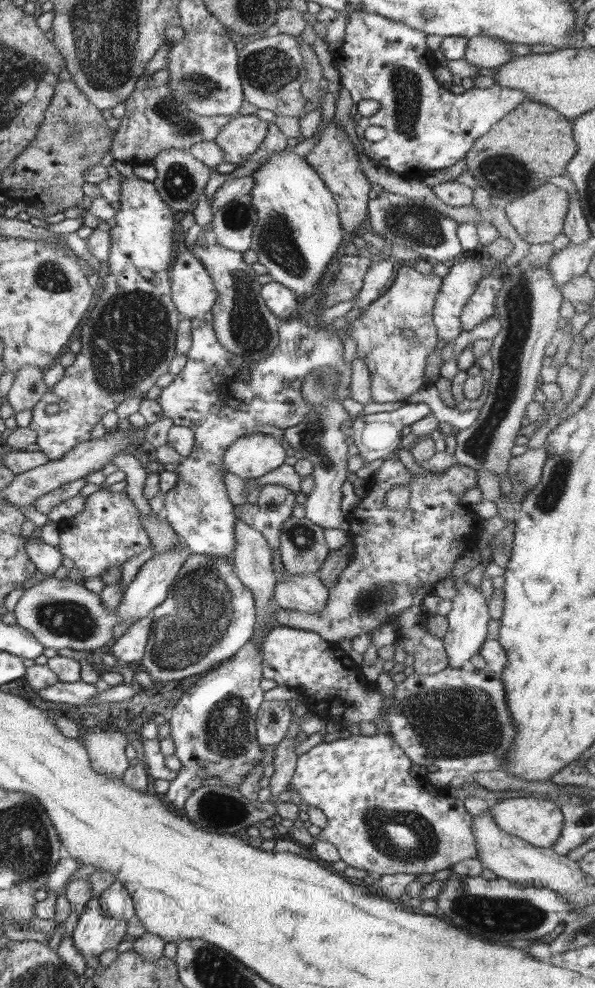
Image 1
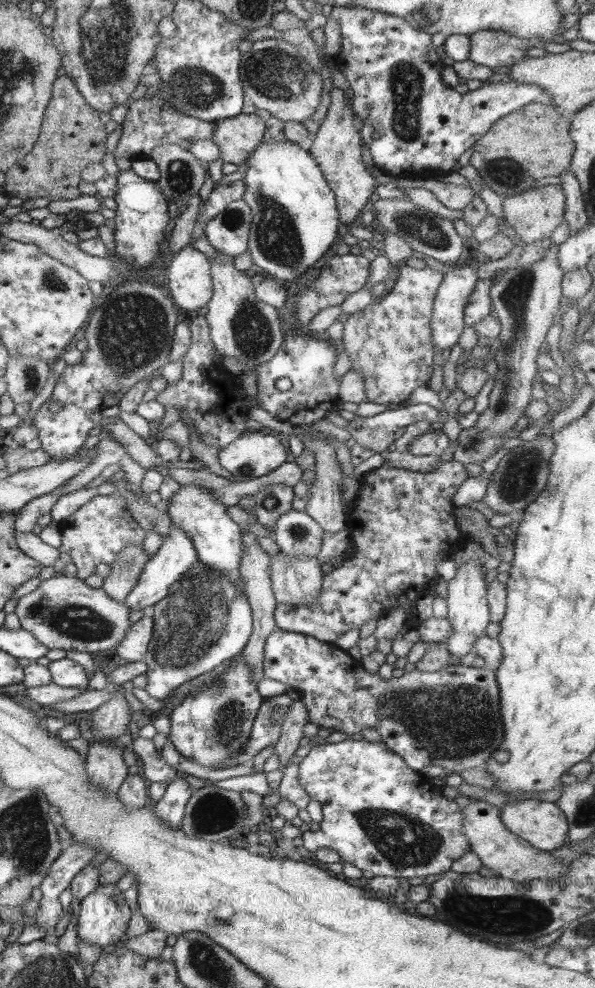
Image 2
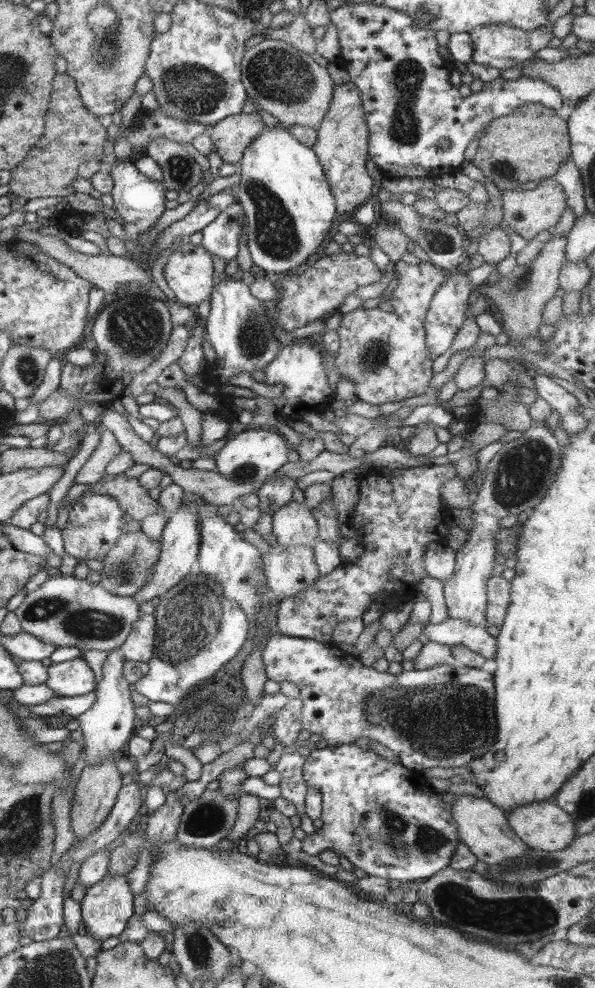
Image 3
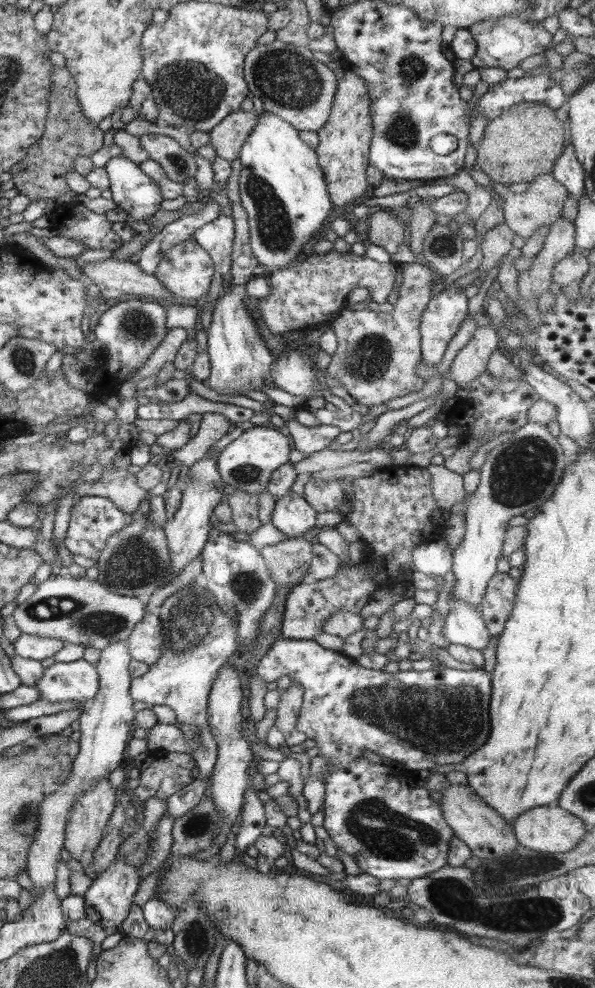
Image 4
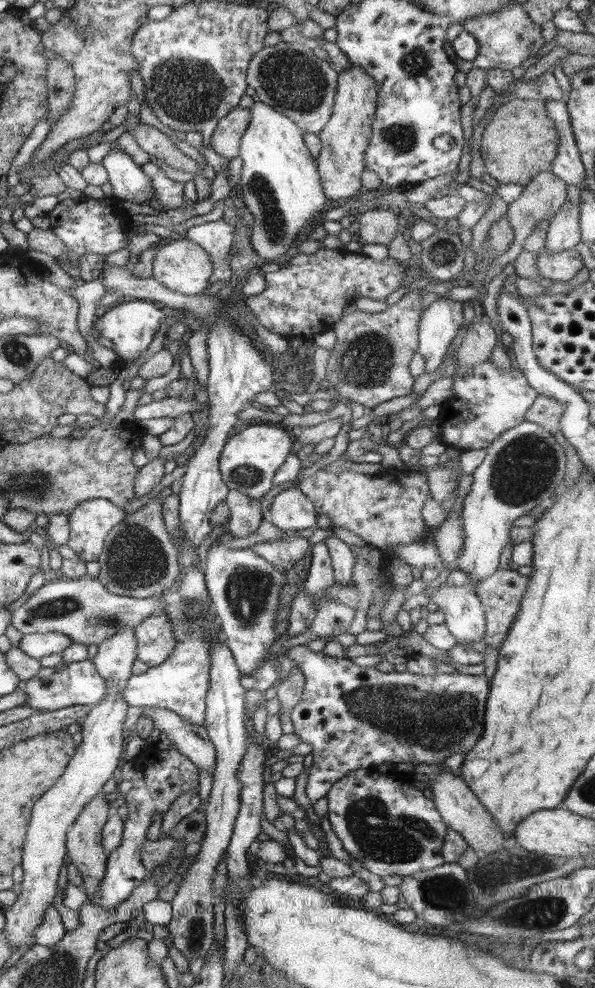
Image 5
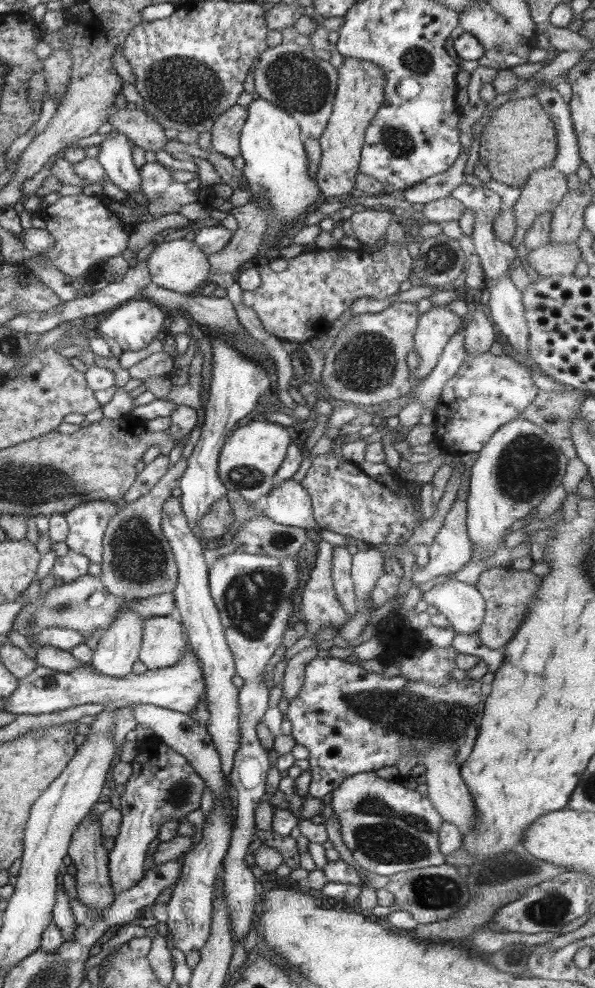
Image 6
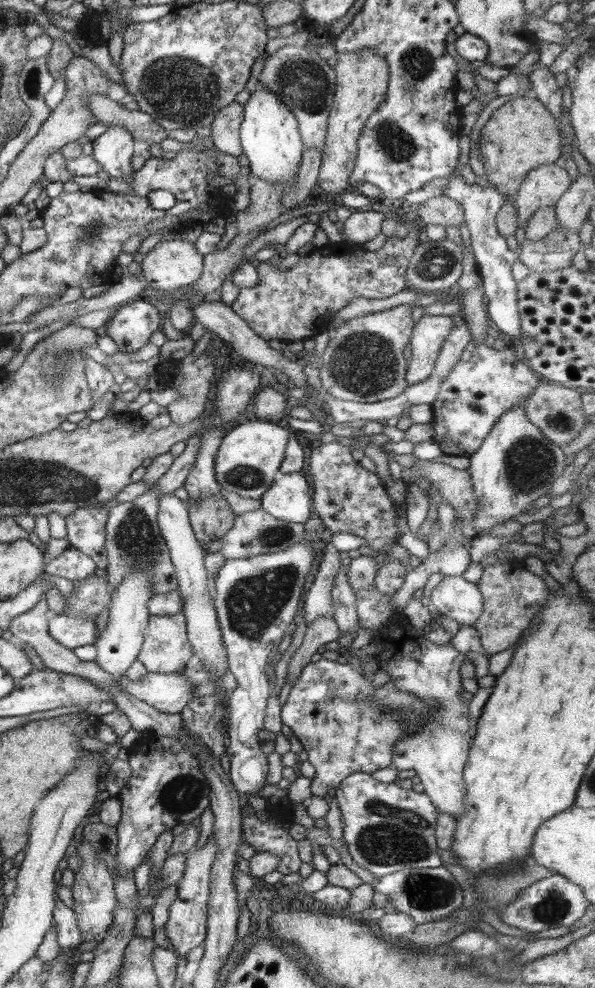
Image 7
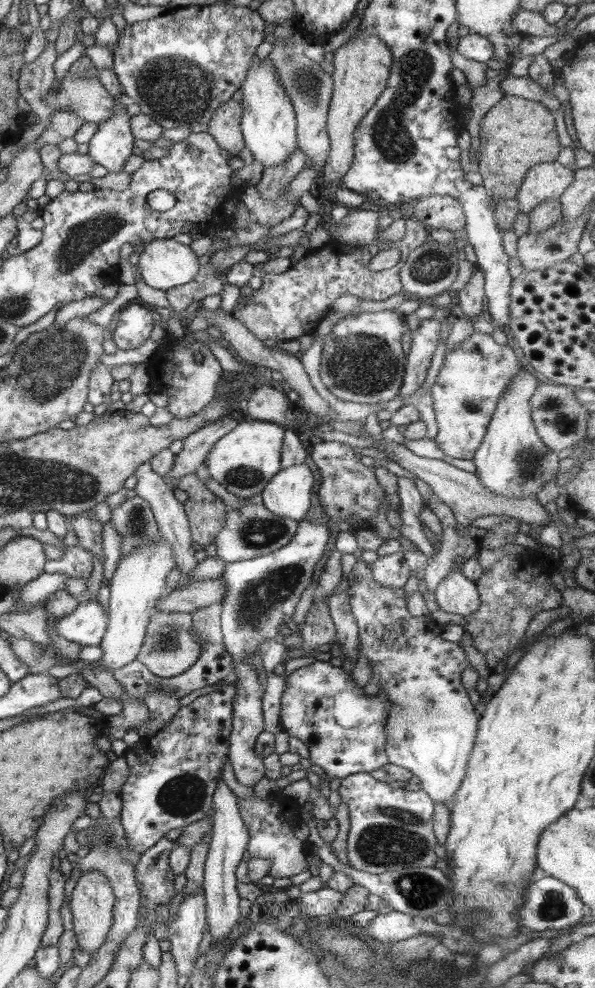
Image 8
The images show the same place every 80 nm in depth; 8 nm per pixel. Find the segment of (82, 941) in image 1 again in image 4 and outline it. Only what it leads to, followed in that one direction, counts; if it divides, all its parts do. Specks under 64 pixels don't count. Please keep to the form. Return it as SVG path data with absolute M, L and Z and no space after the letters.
M116 858L114 861L92 881L83 897L86 907L85 918L104 928L118 928L119 930L122 921L128 916L130 907L133 905L133 898L142 880L138 876L136 866L125 862L124 859Z

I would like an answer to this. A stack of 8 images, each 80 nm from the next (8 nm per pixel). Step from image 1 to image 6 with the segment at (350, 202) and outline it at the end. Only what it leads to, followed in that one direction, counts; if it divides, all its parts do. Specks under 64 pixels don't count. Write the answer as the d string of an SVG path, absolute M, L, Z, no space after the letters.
M344 57L344 62L337 68L337 89L333 100L333 111L325 132L319 138L322 156L315 181L322 195L345 200L354 190L365 132L384 102L384 87L383 69L373 62Z

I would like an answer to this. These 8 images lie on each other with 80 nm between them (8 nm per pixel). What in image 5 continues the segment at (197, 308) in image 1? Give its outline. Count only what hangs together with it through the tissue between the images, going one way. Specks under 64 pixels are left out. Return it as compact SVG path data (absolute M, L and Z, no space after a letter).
M169 240L158 248L152 264L152 278L163 286L180 294L205 295L211 286L213 274L211 257L195 242L190 240Z

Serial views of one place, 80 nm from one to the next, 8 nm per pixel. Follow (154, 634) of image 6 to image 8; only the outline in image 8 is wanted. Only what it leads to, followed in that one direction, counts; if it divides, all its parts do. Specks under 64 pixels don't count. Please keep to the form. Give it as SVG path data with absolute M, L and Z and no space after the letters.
M157 612L150 618L142 650L137 659L147 669L162 678L170 678L186 672L201 655L202 645L193 639L191 627L194 624L192 613Z

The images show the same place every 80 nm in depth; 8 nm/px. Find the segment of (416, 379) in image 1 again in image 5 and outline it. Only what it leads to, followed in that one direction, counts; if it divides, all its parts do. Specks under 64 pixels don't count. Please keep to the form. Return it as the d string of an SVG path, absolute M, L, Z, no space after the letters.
M408 292L397 304L389 306L382 313L366 313L356 310L350 314L342 315L337 323L334 323L334 330L337 341L330 351L330 360L326 369L324 386L343 401L354 400L363 404L367 411L378 406L382 402L388 402L398 396L408 396L414 388L414 376L410 374L409 366L412 357L417 352L419 345L419 320L423 313L423 296L418 292Z

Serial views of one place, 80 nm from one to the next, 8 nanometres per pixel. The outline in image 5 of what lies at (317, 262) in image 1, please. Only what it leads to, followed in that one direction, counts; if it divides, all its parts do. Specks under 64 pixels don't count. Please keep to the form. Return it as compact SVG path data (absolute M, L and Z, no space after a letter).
M255 102L249 111L251 112L252 118L246 132L241 138L239 148L239 157L243 162L240 182L242 186L241 193L243 196L242 203L247 206L248 212L250 212L252 218L254 218L254 228L252 228L251 234L251 246L255 251L255 255L261 259L262 263L279 263L287 259L287 253L294 249L294 244L296 244L298 236L300 236L300 234L302 234L308 226L312 226L312 222L314 222L318 216L323 214L322 212L324 212L324 206L326 206L328 199L324 194L320 173L317 169L318 160L315 160L310 149L306 146L303 139L303 130L291 118L284 116L281 112L278 112L276 109L264 104L263 102Z

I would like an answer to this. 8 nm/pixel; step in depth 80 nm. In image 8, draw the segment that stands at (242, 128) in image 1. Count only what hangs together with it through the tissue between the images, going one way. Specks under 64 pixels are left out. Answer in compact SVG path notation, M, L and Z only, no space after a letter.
M230 99L220 105L212 115L207 130L226 152L236 154L245 147L241 131L243 106Z

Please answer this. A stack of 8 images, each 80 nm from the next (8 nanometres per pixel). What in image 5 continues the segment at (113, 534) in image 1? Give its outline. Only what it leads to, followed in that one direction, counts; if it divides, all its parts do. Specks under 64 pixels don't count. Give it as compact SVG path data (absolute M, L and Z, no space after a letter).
M104 498L80 502L69 518L67 545L86 561L96 561L105 547L107 534L125 520L127 513Z

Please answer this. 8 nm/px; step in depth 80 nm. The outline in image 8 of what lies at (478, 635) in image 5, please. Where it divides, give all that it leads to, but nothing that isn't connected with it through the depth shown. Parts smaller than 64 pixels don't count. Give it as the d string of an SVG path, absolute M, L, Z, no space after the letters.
M453 569L440 581L434 596L440 609L465 618L476 612L481 603L476 583Z

